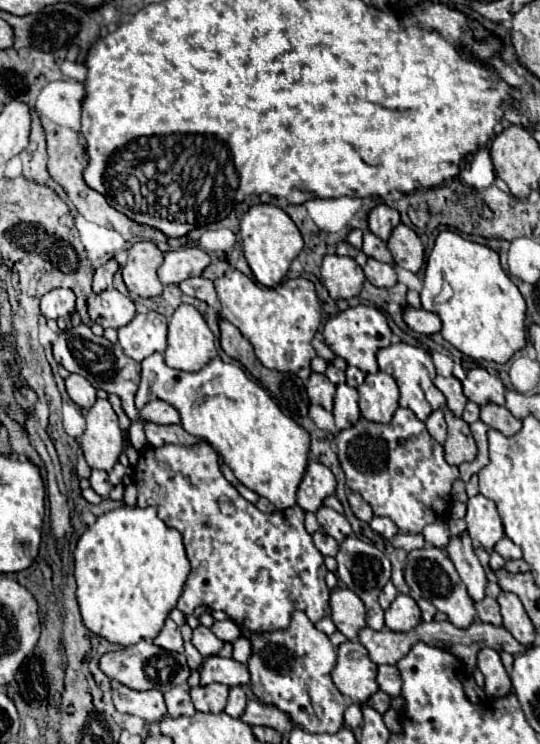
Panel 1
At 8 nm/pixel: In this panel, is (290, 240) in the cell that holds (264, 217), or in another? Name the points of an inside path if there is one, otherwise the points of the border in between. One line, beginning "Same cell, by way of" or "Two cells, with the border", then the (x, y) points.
Same cell, by way of (257, 226)

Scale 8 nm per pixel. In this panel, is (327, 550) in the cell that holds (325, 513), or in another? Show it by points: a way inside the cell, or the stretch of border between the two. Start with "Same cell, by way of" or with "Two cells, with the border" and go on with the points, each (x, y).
Two cells, with the border (321, 529), (323, 529), (323, 531), (326, 532), (328, 536), (332, 536), (332, 538), (334, 538), (334, 540), (337, 540), (339, 543)

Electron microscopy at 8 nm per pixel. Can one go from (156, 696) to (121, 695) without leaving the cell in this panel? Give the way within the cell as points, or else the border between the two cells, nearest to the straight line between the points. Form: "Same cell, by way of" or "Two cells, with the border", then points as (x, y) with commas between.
Same cell, by way of (138, 697)

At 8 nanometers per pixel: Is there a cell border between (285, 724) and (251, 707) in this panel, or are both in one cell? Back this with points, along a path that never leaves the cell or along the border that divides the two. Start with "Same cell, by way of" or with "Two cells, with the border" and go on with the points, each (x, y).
Same cell, by way of (268, 712)

